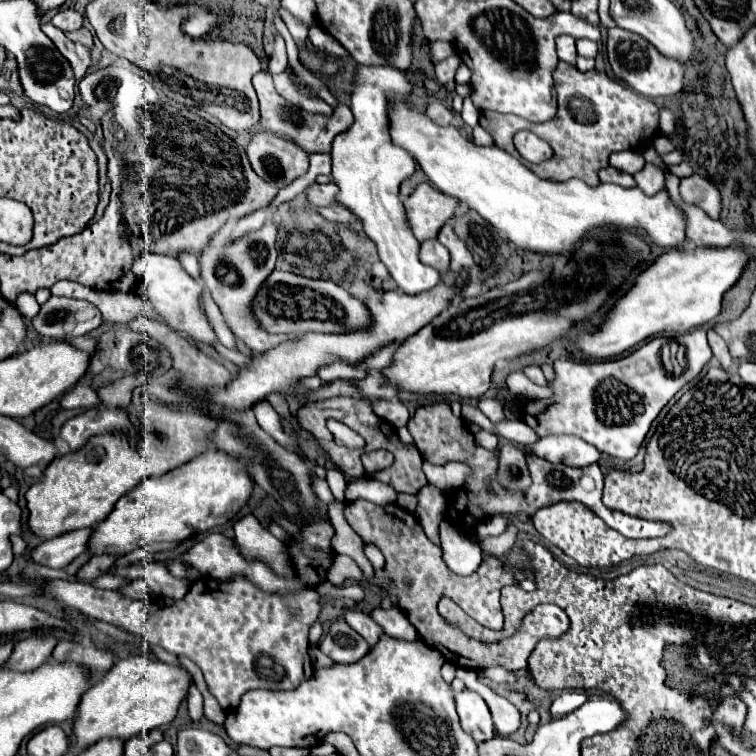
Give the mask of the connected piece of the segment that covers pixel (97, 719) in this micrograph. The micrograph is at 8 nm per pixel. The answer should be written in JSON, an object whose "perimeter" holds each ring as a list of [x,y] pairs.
{"perimeter":[[[130,656],[126,660],[118,660],[100,682],[96,682],[80,700],[78,718],[74,720],[74,742],[78,748],[88,748],[100,738],[122,738],[128,740],[140,732],[148,732],[170,724],[176,718],[180,702],[188,696],[188,686],[192,682],[192,674],[184,666],[174,666],[158,660],[150,660],[146,656]]]}

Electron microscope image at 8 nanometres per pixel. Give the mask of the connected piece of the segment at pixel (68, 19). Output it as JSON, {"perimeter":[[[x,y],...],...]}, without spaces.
{"perimeter":[[[68,8],[64,12],[58,12],[54,18],[52,18],[52,24],[56,28],[60,28],[62,32],[74,32],[74,30],[80,30],[82,28],[82,14],[78,14],[74,8]]]}

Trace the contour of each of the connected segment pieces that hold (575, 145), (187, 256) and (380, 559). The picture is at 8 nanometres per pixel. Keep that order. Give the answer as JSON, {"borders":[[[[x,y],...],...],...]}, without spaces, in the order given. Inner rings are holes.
{"borders":[[[[558,62],[554,76],[554,88],[558,94],[558,112],[552,120],[542,124],[520,124],[518,116],[500,114],[500,112],[482,112],[480,126],[484,126],[490,136],[496,140],[496,146],[520,160],[512,138],[518,130],[534,130],[540,138],[550,142],[554,156],[540,164],[524,162],[536,176],[554,182],[566,182],[578,178],[588,186],[598,186],[598,170],[608,166],[608,156],[620,150],[638,150],[638,144],[646,144],[646,138],[654,138],[658,130],[658,106],[628,88],[626,84],[612,80],[606,72],[590,70],[580,72],[576,66]],[[646,132],[646,136],[644,136]]],[[[182,250],[182,252],[178,254],[178,260],[180,260],[182,268],[184,268],[192,278],[198,278],[198,256],[196,256],[196,252]]],[[[366,544],[364,546],[364,552],[366,552],[366,556],[368,556],[368,560],[372,562],[372,566],[374,569],[381,569],[384,567],[384,556],[376,546],[372,546],[372,544]]]]}

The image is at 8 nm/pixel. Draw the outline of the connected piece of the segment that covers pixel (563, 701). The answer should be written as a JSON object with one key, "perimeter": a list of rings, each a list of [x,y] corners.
{"perimeter":[[[564,690],[564,692],[560,692],[560,696],[554,700],[554,704],[550,708],[552,710],[552,716],[554,718],[560,718],[560,716],[564,716],[568,712],[574,712],[586,700],[588,700],[588,696],[584,692],[568,692],[568,690]]]}

